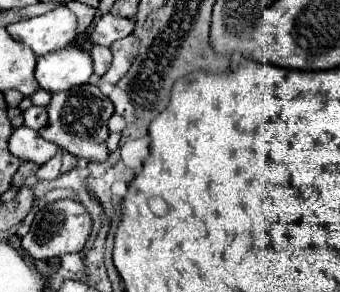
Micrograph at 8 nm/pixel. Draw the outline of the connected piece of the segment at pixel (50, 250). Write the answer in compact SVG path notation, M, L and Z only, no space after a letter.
M59 200L41 208L31 224L31 230L23 236L21 248L37 260L47 260L53 256L63 256L69 252L81 252L91 230L91 218L85 212L83 204L77 200Z

